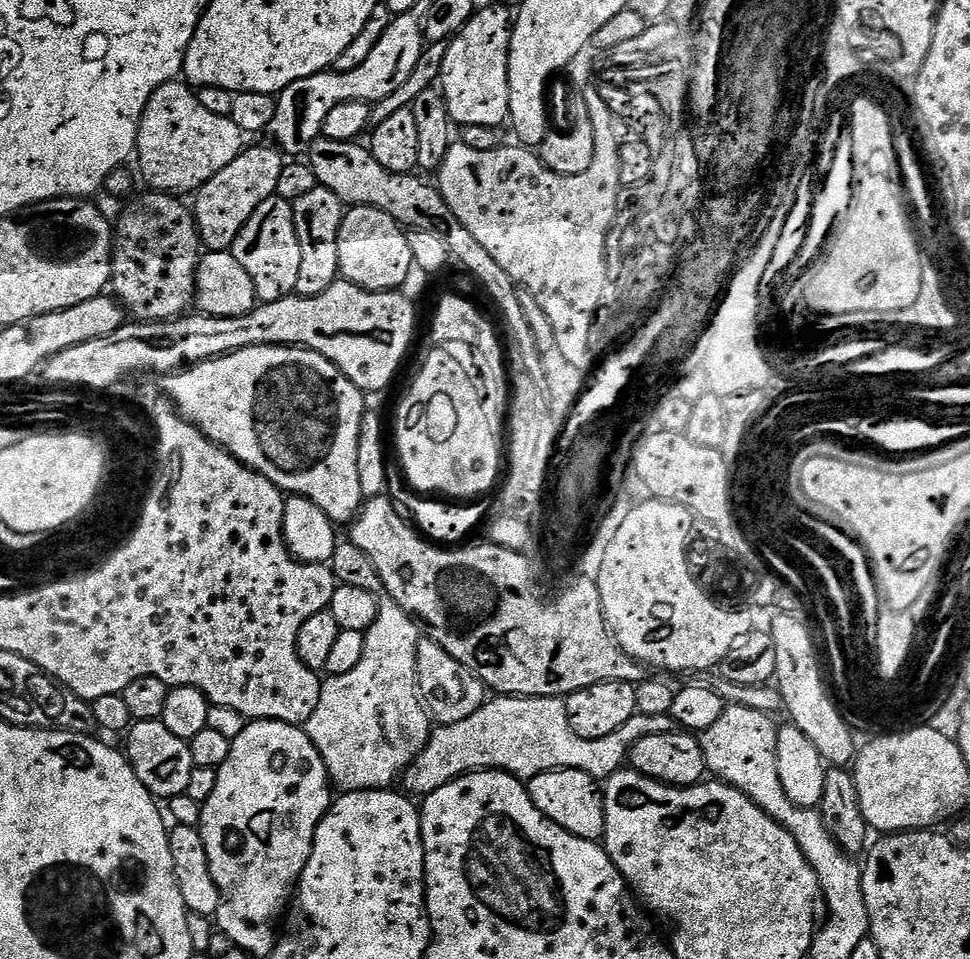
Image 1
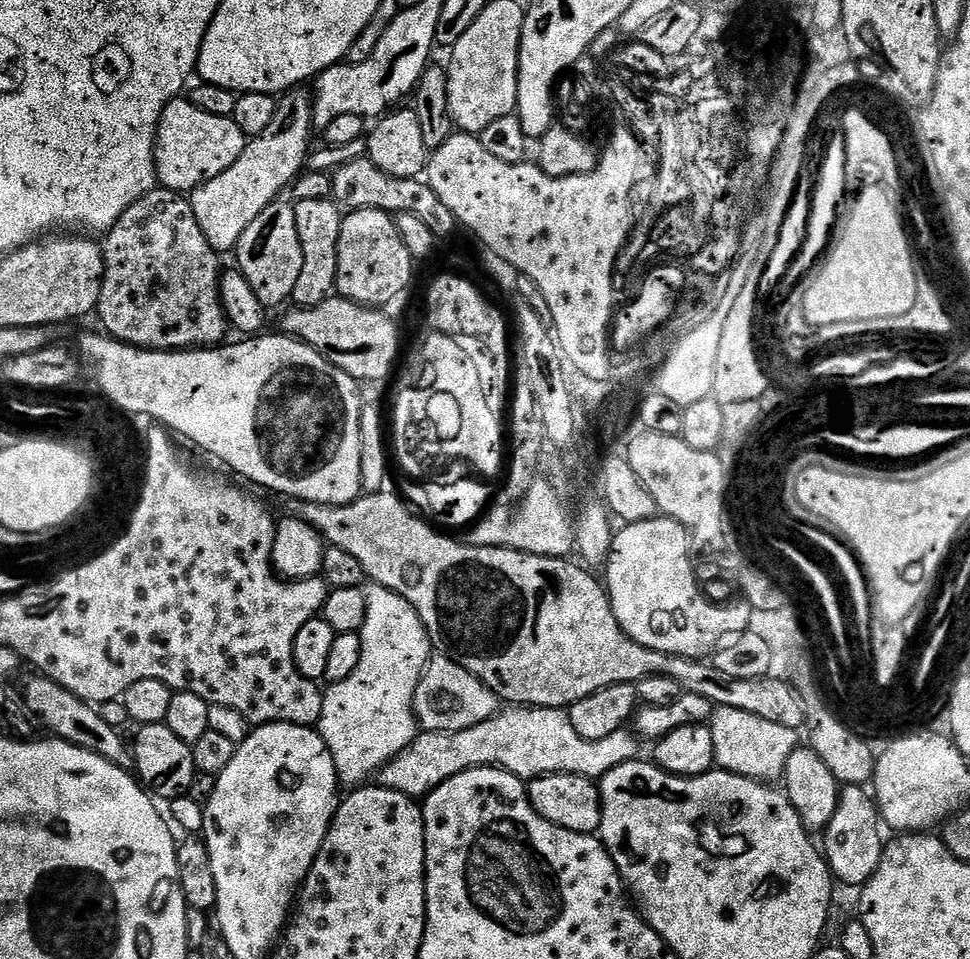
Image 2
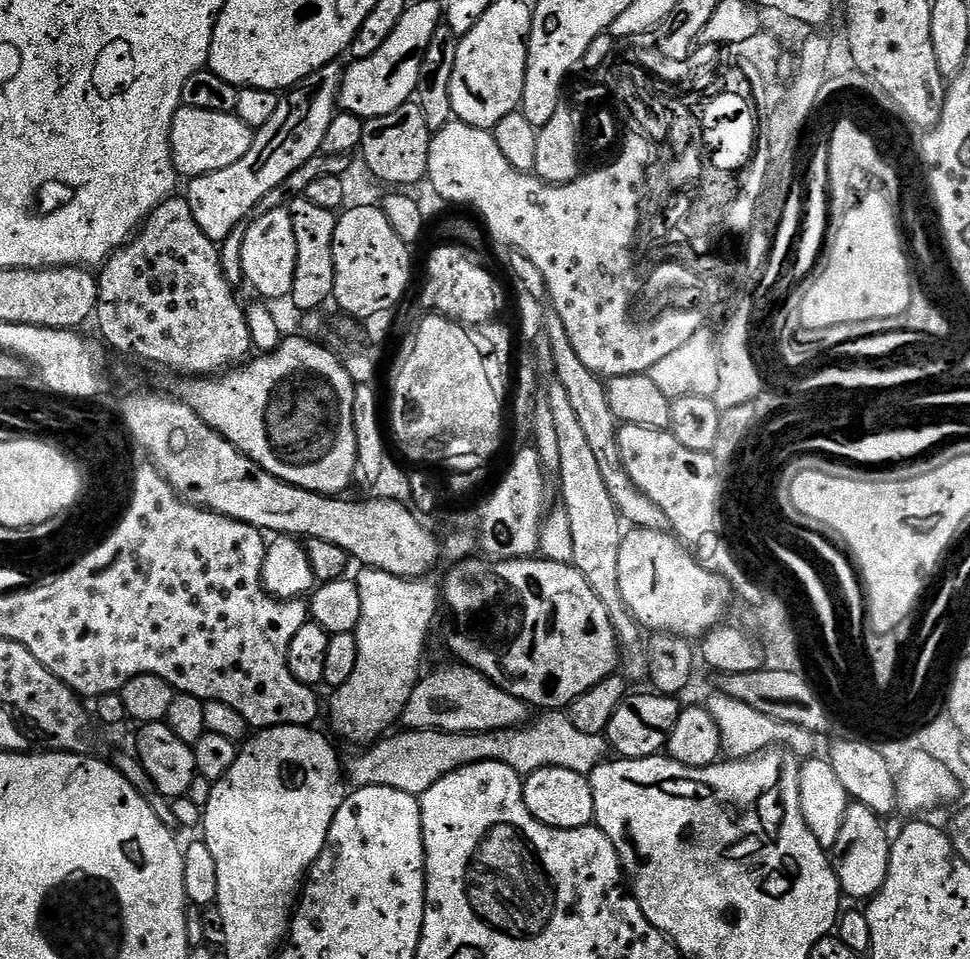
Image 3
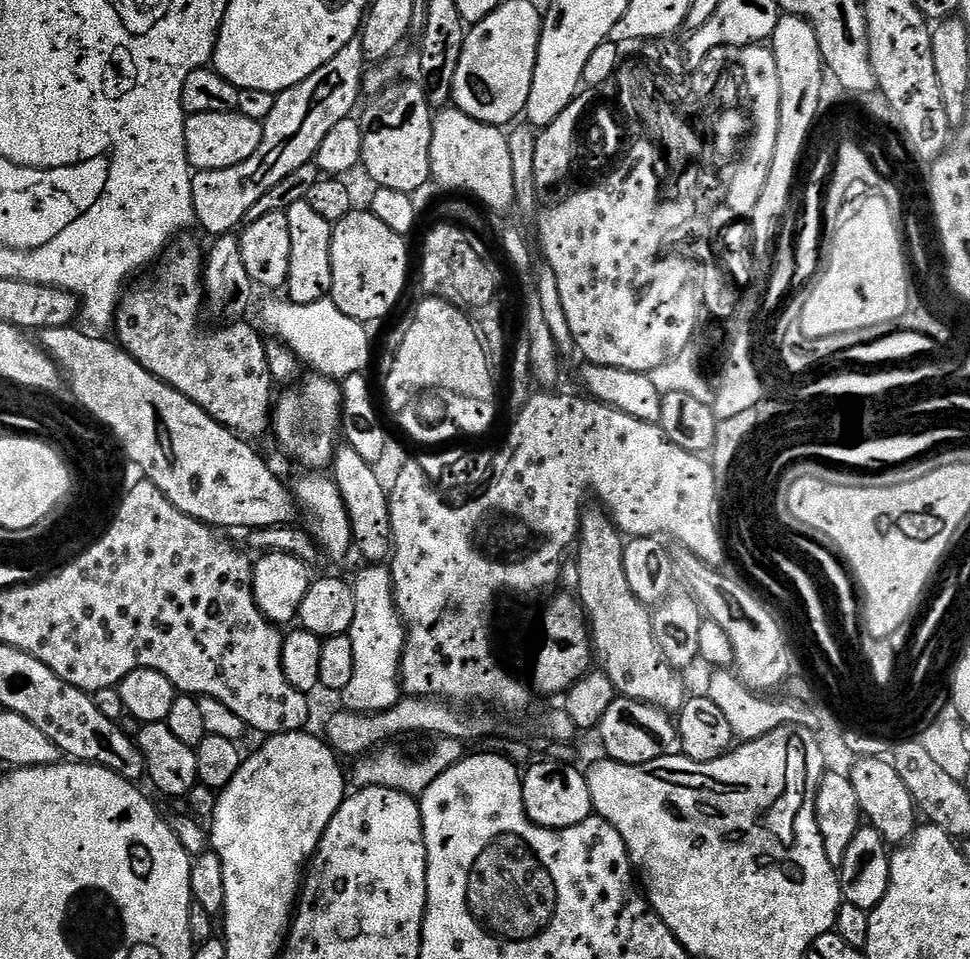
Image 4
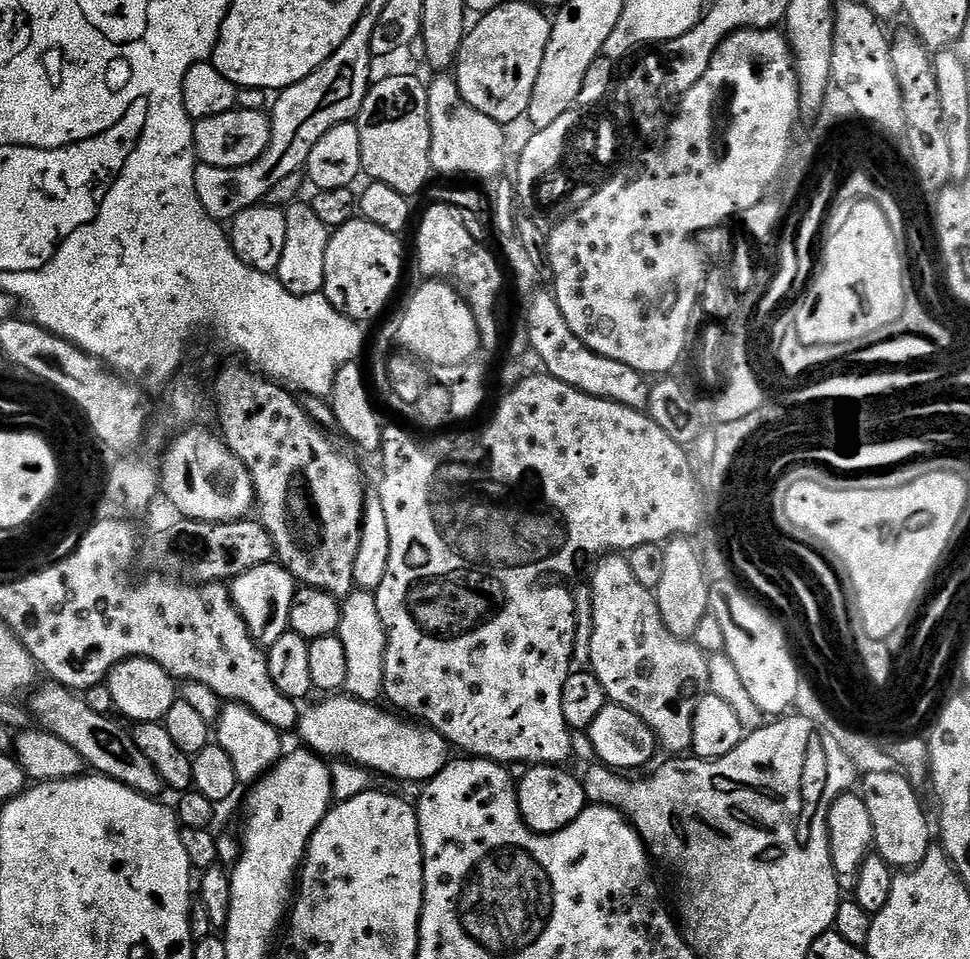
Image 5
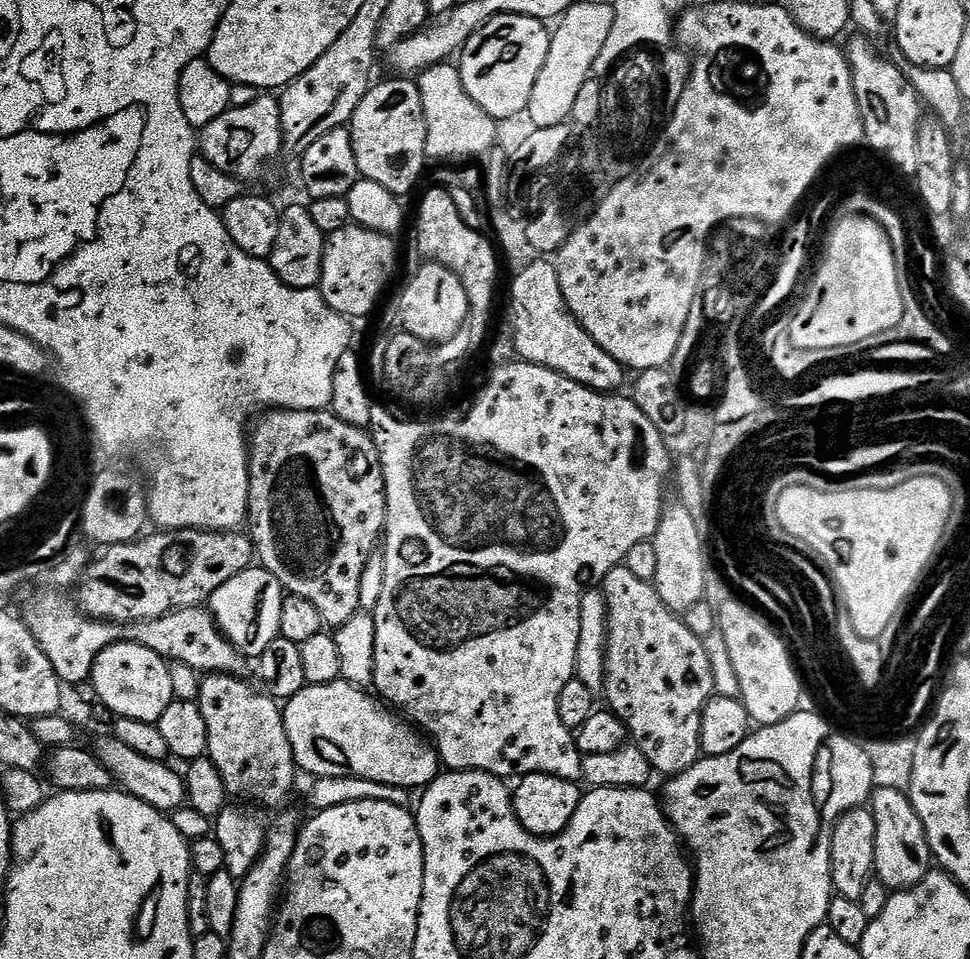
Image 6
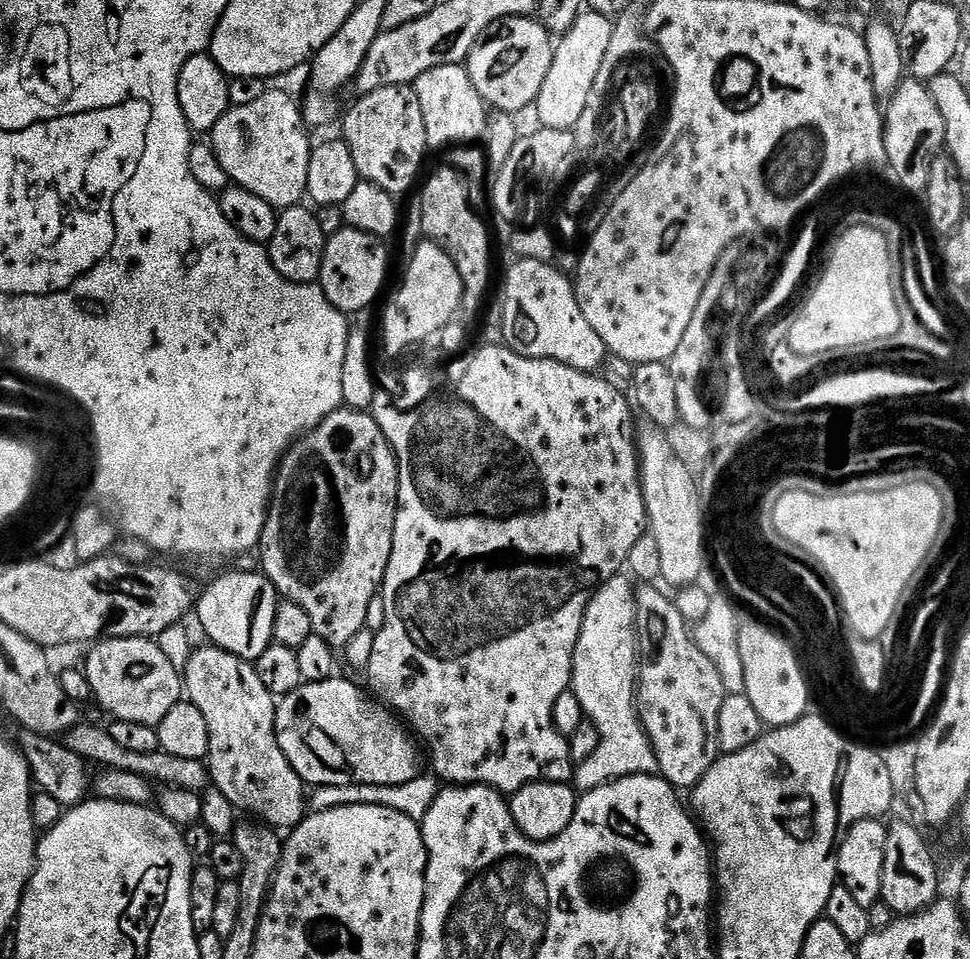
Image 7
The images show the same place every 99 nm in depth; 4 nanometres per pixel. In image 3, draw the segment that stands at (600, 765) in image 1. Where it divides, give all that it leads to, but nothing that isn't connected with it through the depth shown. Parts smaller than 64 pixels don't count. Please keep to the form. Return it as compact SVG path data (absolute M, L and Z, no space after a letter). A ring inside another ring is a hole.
M552 710L541 720L533 719L523 726L493 732L443 732L400 730L397 736L385 735L365 747L346 764L346 780L353 789L390 786L417 798L423 796L434 782L454 774L454 770L478 762L502 762L515 772L527 774L543 768L565 768L585 774L603 764L610 752L604 736L582 734L574 722L560 710Z

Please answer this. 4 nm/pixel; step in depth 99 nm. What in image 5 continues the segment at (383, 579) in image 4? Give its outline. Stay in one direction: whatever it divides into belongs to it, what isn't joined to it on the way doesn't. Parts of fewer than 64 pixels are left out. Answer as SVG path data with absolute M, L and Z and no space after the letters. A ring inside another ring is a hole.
M353 590L343 597L340 609L342 646L346 646L346 692L358 700L376 702L384 696L384 655L388 635L384 633L382 618L378 618L376 597L371 592Z

